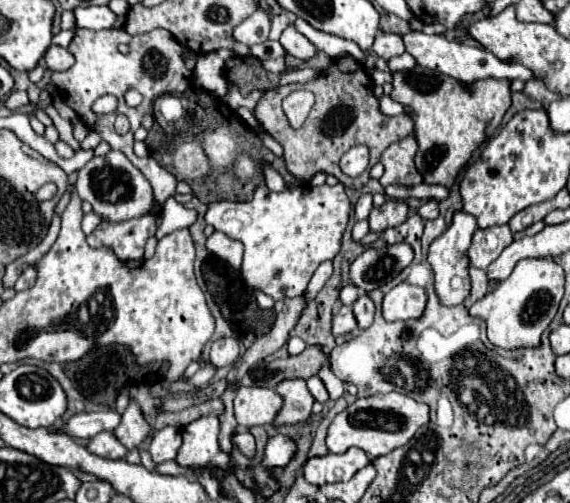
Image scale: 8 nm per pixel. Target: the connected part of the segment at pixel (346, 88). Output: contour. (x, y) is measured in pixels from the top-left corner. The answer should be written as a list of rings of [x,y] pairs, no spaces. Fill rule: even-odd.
[[[352,57],[336,59],[326,71],[322,71],[312,83],[302,83],[302,85],[286,85],[278,87],[272,91],[266,91],[256,109],[254,109],[256,119],[262,123],[268,135],[272,135],[284,149],[284,161],[286,169],[290,175],[294,175],[300,181],[310,181],[316,173],[328,173],[340,179],[344,187],[350,189],[362,189],[368,183],[368,171],[364,171],[360,177],[350,179],[344,175],[338,167],[340,157],[354,145],[366,145],[370,149],[370,167],[380,159],[382,151],[408,137],[414,131],[414,123],[410,123],[408,115],[396,115],[396,117],[386,117],[378,109],[378,99],[372,93],[372,81],[366,75],[366,69],[354,61]],[[296,89],[308,89],[316,95],[316,105],[312,113],[308,115],[306,123],[302,129],[292,129],[288,125],[288,119],[282,113],[282,99],[290,95]]]

